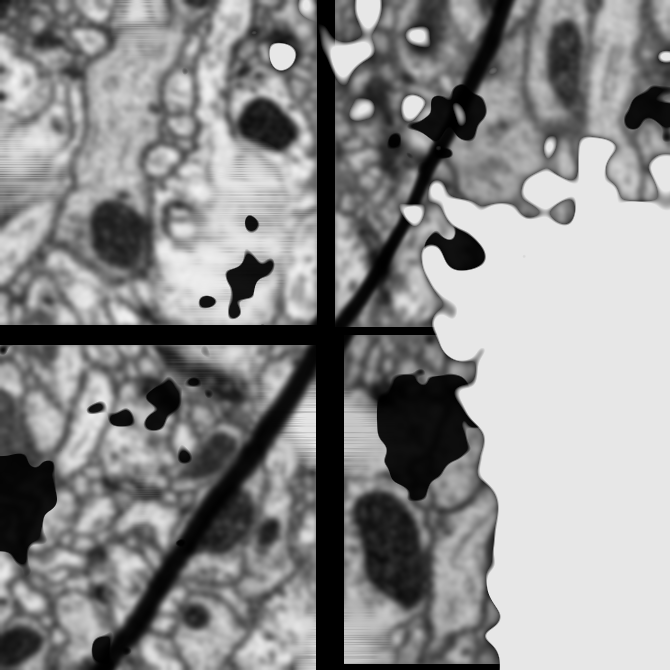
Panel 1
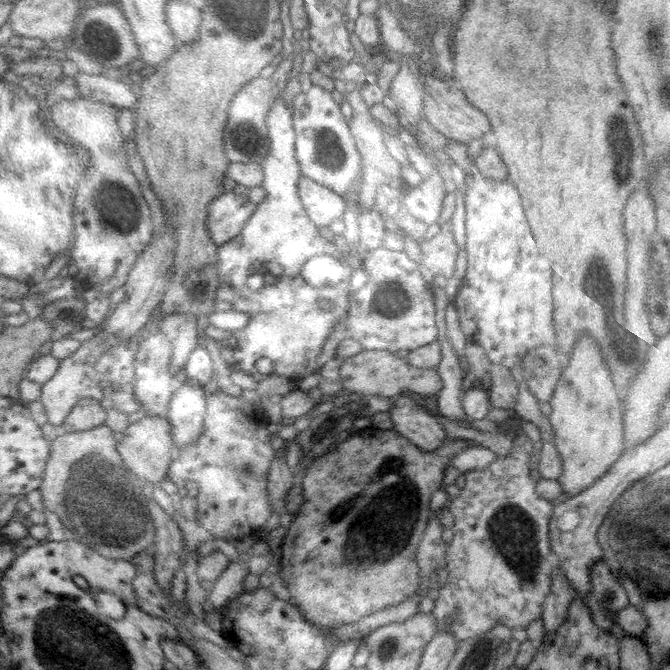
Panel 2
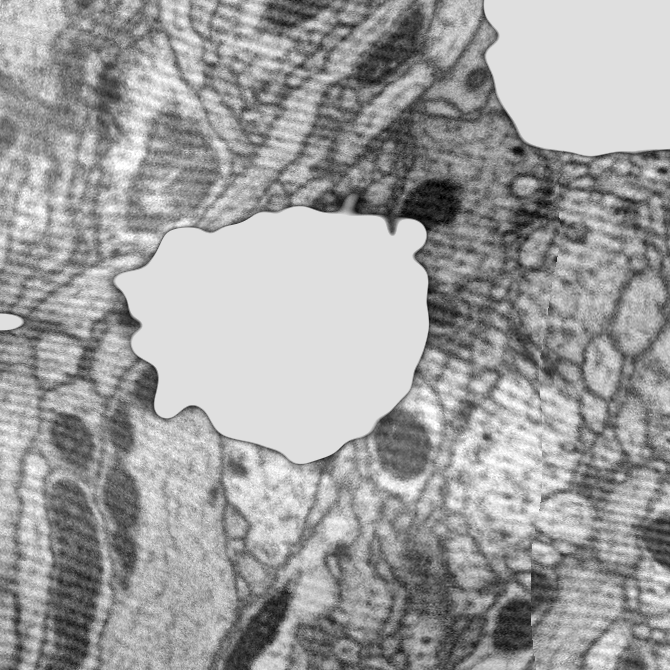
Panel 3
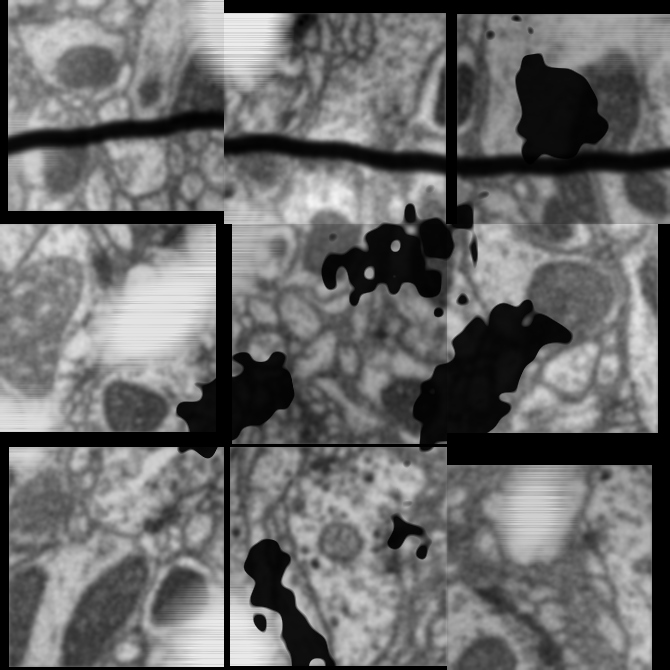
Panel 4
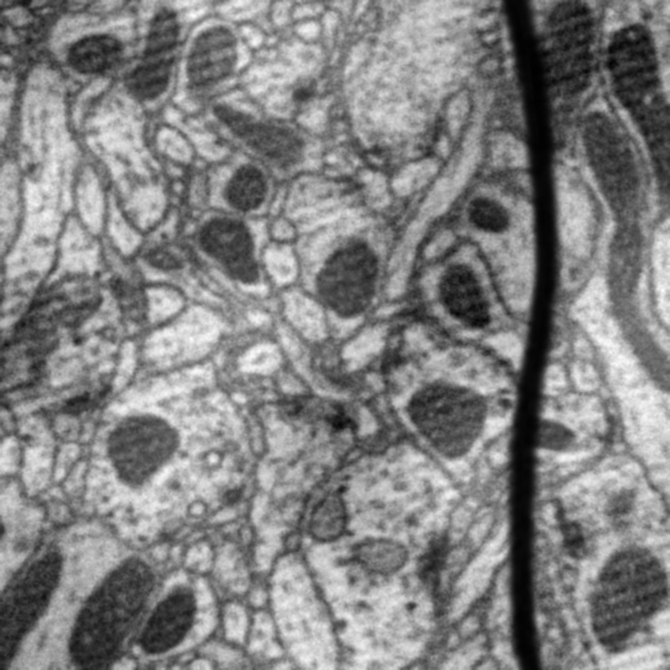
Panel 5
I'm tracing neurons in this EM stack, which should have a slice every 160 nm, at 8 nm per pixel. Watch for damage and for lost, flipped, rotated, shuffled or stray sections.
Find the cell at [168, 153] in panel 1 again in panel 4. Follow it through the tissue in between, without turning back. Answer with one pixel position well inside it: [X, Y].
[139, 151]

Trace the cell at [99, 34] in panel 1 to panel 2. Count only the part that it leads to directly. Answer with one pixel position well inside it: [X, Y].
[120, 95]

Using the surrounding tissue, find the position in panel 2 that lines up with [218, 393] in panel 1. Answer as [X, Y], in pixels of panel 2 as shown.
[299, 398]

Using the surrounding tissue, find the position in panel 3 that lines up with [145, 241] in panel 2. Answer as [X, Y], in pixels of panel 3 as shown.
[641, 516]

